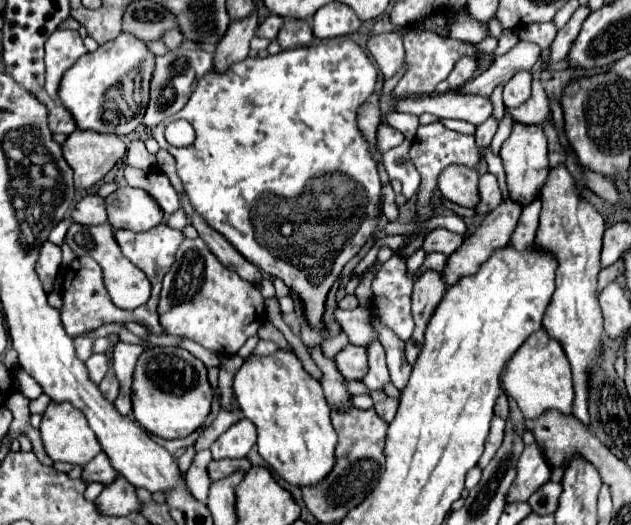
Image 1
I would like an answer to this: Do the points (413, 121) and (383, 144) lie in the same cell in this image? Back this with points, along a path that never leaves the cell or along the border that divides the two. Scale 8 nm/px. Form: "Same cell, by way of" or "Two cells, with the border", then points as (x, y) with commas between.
Two cells, with the border (382, 123), (390, 124), (392, 128), (396, 128), (396, 130), (399, 130), (405, 136), (406, 139)

